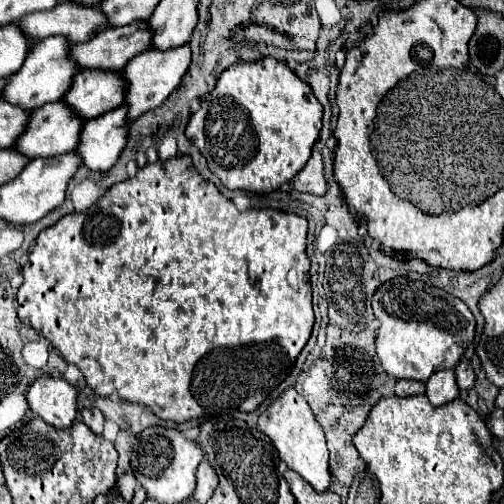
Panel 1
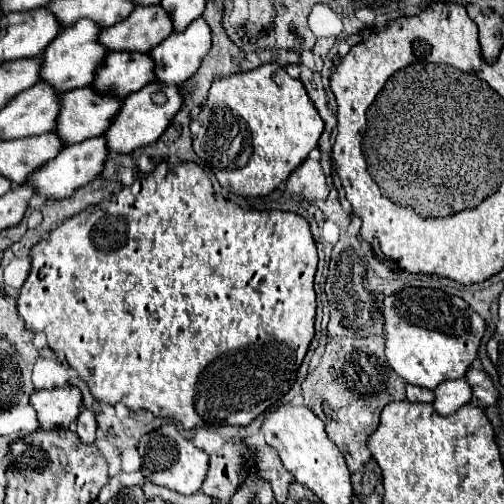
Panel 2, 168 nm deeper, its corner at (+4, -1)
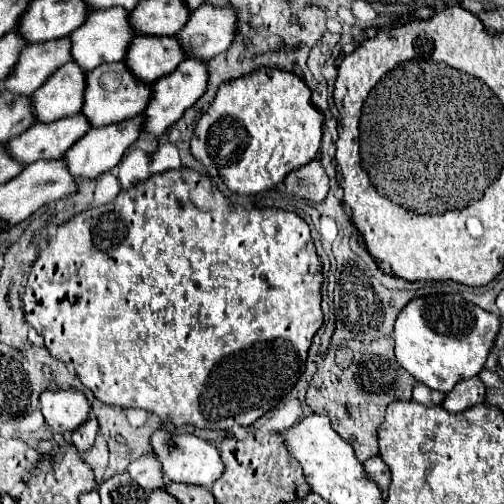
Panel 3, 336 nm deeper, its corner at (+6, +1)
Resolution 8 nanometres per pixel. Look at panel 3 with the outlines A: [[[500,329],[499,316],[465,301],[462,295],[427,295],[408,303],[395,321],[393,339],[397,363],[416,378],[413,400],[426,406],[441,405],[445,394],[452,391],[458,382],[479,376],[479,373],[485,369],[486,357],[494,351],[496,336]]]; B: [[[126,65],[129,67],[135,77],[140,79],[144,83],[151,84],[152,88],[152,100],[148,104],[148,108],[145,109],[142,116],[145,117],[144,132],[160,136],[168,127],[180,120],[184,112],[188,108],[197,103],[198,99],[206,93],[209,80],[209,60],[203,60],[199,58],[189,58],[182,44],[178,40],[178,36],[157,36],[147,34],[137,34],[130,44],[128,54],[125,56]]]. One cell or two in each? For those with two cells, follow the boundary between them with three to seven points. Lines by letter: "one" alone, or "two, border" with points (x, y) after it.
A: two, border (417, 382), (423, 382), (444, 394)
B: two, border (189, 58), (186, 58), (171, 72), (150, 83)

